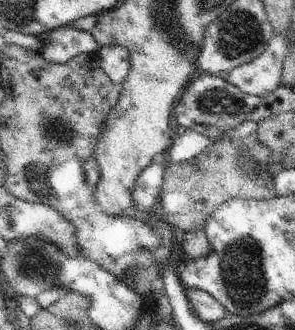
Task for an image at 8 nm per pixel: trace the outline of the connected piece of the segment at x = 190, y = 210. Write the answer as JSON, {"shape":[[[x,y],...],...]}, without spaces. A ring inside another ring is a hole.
{"shape":[[[255,132],[243,137],[217,139],[197,156],[177,164],[169,162],[168,150],[161,156],[164,173],[155,212],[165,224],[186,233],[203,229],[219,205],[229,199],[253,199],[259,190],[273,191],[274,179],[266,172],[271,152]],[[243,152],[249,153],[249,157],[264,166],[257,177],[249,177],[238,168],[236,160]]]}

